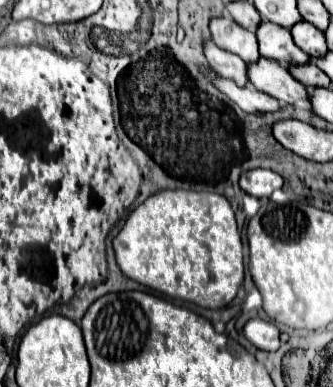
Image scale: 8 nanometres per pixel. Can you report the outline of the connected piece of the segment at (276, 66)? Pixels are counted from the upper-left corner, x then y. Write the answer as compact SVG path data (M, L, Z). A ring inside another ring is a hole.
M260 57L258 63L248 65L248 77L258 91L266 91L266 95L278 99L280 103L294 105L298 99L310 99L308 89L298 83L286 67L282 67L280 63L270 63L270 59Z

